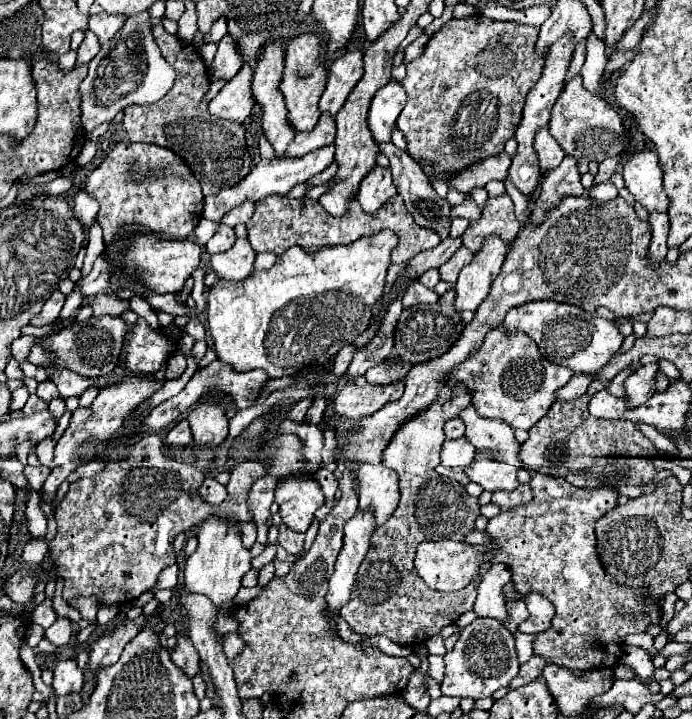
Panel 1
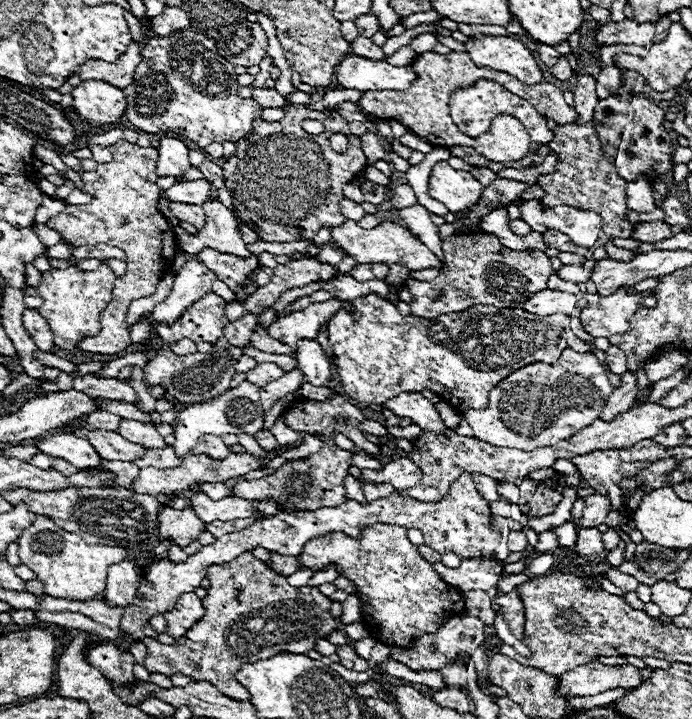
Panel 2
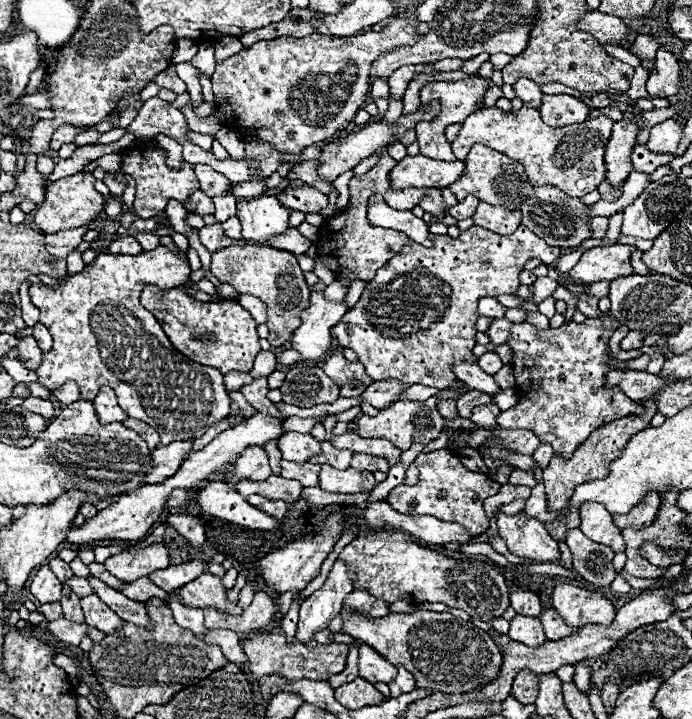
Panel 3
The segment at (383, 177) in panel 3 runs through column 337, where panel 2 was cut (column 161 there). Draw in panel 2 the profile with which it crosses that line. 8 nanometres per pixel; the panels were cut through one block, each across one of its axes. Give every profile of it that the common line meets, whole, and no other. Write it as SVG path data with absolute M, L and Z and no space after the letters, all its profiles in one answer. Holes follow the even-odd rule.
M126 140L110 146L114 160L98 164L94 172L82 172L84 192L94 194L90 204L66 204L64 210L52 216L46 226L58 230L74 246L110 244L126 252L126 274L114 282L112 302L102 312L102 330L98 336L84 338L78 348L96 354L118 354L126 350L130 342L130 328L126 326L126 312L132 300L150 296L156 292L156 284L170 270L176 256L176 238L168 220L158 212L156 198L160 188L156 184L158 151L153 147L140 147Z

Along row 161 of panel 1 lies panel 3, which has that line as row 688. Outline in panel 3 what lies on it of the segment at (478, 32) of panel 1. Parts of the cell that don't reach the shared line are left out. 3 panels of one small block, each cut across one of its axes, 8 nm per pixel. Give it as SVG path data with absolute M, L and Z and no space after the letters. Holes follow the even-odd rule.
M416 610L412 614L388 614L384 618L366 618L362 614L346 614L340 612L344 618L344 632L356 638L358 642L370 644L376 652L380 652L388 662L402 664L416 680L416 688L428 688L432 692L446 692L446 694L460 694L460 692L474 692L476 688L482 688L484 684L490 684L502 664L502 654L494 640L472 622L460 620L452 616L450 612L426 612Z

